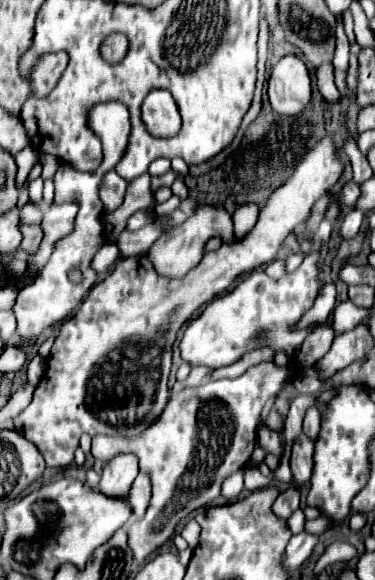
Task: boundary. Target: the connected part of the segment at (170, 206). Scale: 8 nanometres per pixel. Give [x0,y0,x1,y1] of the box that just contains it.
[154,195,179,216]

